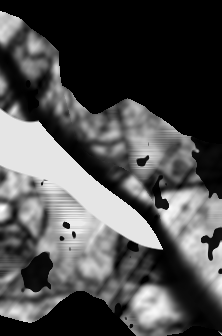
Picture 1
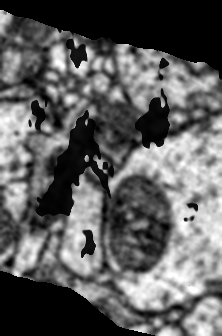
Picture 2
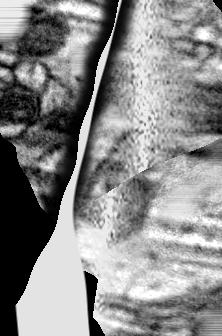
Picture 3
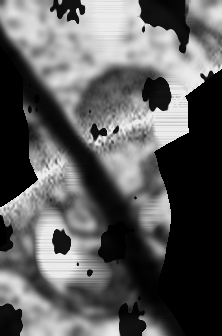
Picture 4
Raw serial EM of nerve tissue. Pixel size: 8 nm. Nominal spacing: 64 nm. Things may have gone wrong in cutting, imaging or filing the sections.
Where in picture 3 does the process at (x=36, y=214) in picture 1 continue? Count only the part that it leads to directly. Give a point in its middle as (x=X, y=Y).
(x=55, y=93)

